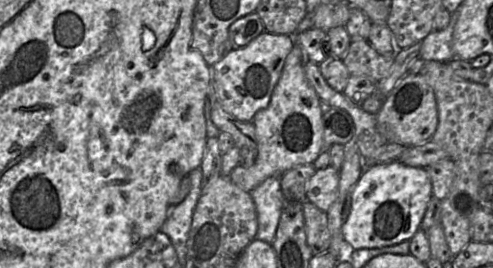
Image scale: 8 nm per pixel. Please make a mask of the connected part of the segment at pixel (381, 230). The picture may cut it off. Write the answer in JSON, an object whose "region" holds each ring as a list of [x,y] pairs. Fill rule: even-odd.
{"region":[[[400,161],[366,166],[352,191],[350,212],[342,226],[347,252],[364,248],[388,247],[409,241],[420,229],[431,197],[431,179],[425,168],[407,166]]]}

